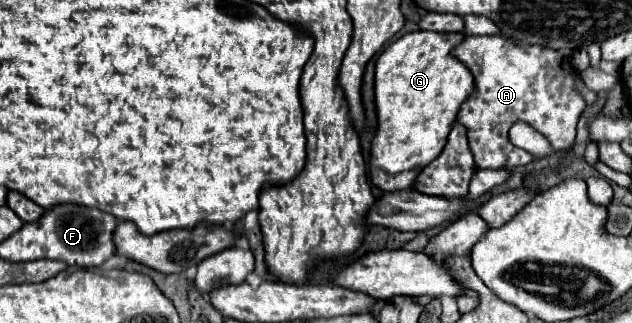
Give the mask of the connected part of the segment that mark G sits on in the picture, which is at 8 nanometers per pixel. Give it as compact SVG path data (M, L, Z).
M412 31L396 39L380 53L374 69L374 101L378 125L370 147L370 179L380 191L410 189L412 181L416 181L416 173L420 173L420 167L428 165L428 161L436 159L440 155L440 149L444 149L448 129L452 129L452 121L456 121L462 101L474 89L474 77L468 73L468 69L464 69L464 65L460 65L460 61L454 61L454 57L450 55L452 47L462 39L462 33L454 35Z

